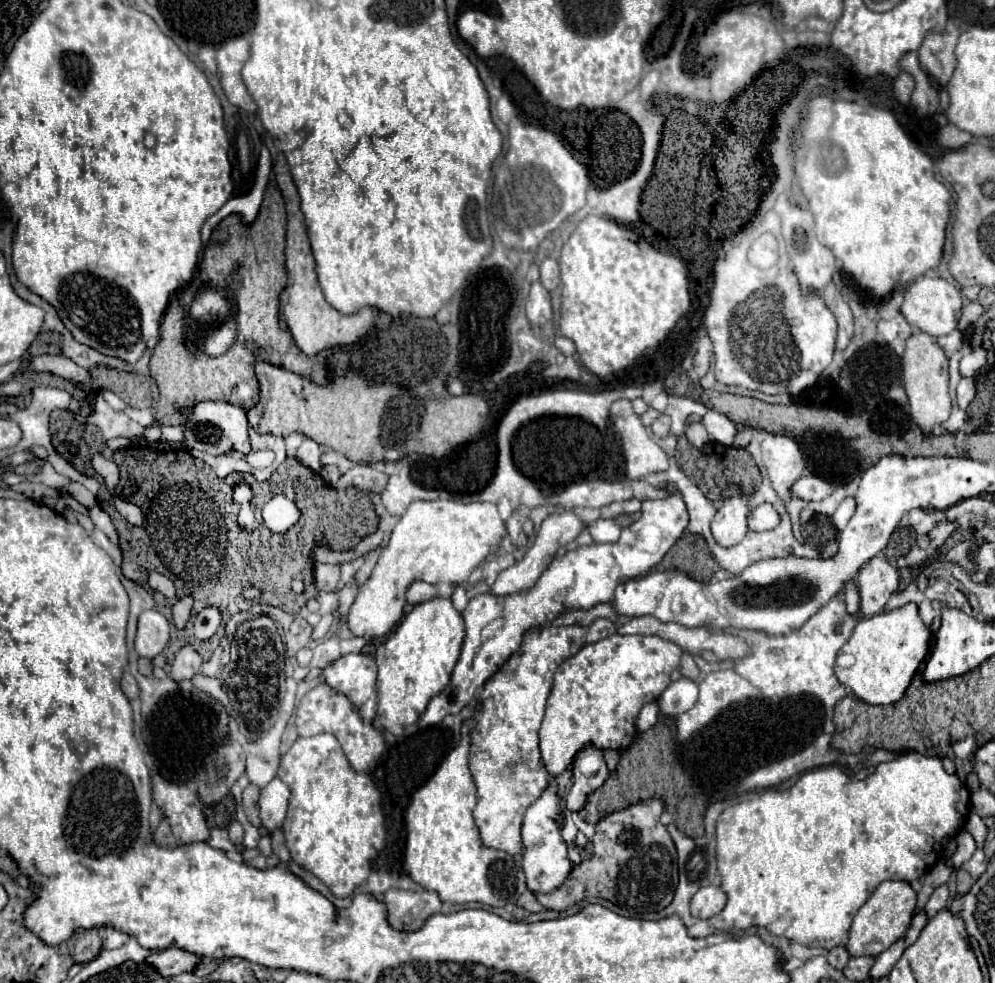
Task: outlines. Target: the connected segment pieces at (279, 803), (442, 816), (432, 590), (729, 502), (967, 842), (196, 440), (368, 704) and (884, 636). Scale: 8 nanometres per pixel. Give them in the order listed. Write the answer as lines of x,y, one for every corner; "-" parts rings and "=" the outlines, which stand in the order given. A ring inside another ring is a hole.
276,776
272,778
260,792
260,818
266,830
276,830
282,826
286,810
288,810
290,790
288,786
=
472,720
464,722
460,744
446,756
436,774
412,796
406,810
408,836
404,870
422,888
438,892
442,902
480,902
500,908
510,902
514,904
520,898
526,890
526,880
524,870
514,856
482,846
480,832
474,824
472,812
476,806
476,786
468,768
472,726
=
414,582
406,592
406,600
408,600
408,604
416,606
416,604
422,604
422,602
438,598
438,596
450,596
452,594
450,590
454,590
454,588
450,588
446,584
434,586
434,584
426,584
426,582
=
728,484
724,490
722,504
712,520
712,536
714,540
724,546
736,546
748,532
746,528
746,514
748,514
748,496
742,492
738,484
=
962,829
956,836
957,850
948,858
947,863
951,867
958,869
962,867
964,862
970,860
976,851
976,843
972,835
=
200,402
192,412
188,412
188,424
184,426
186,432
186,444
194,450
208,452
212,456
222,456
228,452
242,452
250,454
250,442
248,442
248,420
246,410
232,406
228,402
=
346,654
324,670
314,670
316,676
324,676
330,688
348,694
348,700
360,710
360,716
368,722
376,716
376,660
374,654
=
916,604
864,618
856,624
850,640
838,652
834,672
840,684
850,688
858,700
872,706
894,704
904,696
912,676
926,658
930,638
932,634
922,624

